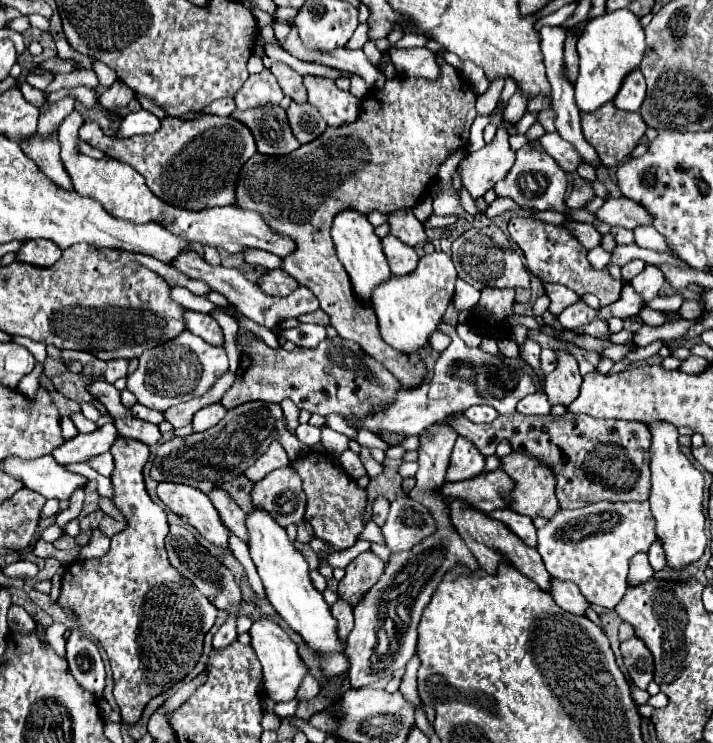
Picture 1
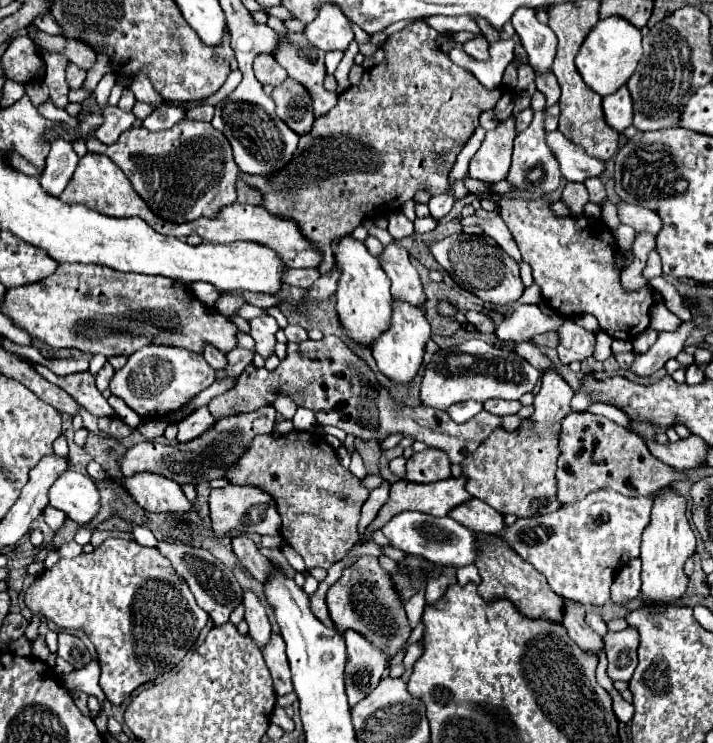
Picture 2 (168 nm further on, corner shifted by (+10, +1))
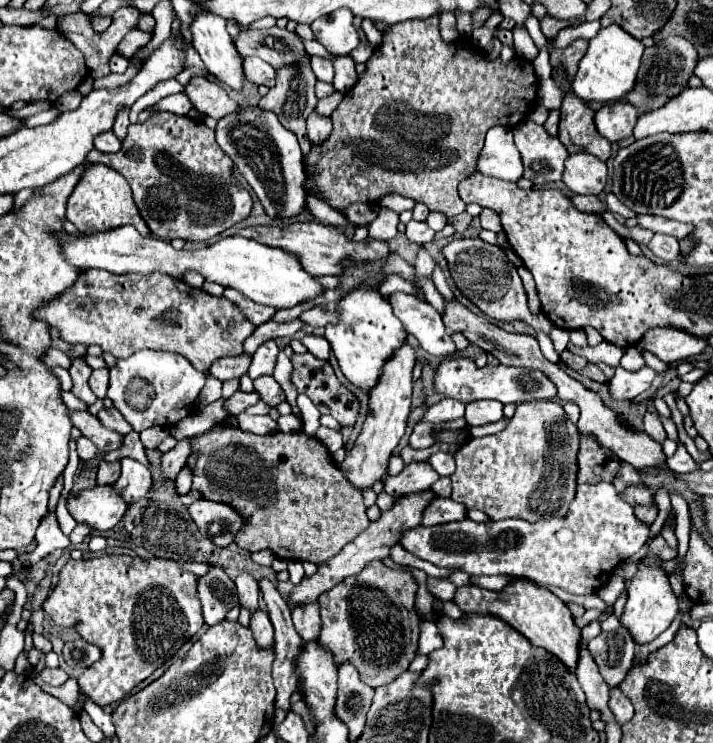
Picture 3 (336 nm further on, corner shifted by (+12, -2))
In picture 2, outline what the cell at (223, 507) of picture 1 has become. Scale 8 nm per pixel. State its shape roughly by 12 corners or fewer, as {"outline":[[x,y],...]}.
{"outline":[[234,536],[232,550],[258,582],[266,582],[268,558],[248,536]]}

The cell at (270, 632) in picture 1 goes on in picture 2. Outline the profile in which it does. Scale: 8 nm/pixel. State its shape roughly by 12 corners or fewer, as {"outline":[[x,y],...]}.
{"outline":[[244,594],[248,636],[258,648],[270,642],[266,608],[252,594]]}

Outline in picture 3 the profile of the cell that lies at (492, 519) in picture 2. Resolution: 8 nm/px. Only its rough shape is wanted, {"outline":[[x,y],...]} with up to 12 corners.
{"outline":[[434,497],[420,525],[432,527],[466,517],[466,507]]}

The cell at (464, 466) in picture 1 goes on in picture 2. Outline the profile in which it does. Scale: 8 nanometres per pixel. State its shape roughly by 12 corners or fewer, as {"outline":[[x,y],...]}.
{"outline":[[426,448],[406,464],[406,480],[438,482],[452,476],[444,450]]}

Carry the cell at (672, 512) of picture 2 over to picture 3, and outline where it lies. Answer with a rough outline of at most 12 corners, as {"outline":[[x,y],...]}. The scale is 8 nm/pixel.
{"outline":[[654,555],[628,583],[620,617],[636,645],[654,641],[678,613]]}

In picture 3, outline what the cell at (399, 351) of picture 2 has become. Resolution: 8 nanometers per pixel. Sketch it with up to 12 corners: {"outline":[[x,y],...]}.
{"outline":[[414,349],[384,365],[340,471],[358,491],[388,469],[404,435]]}

